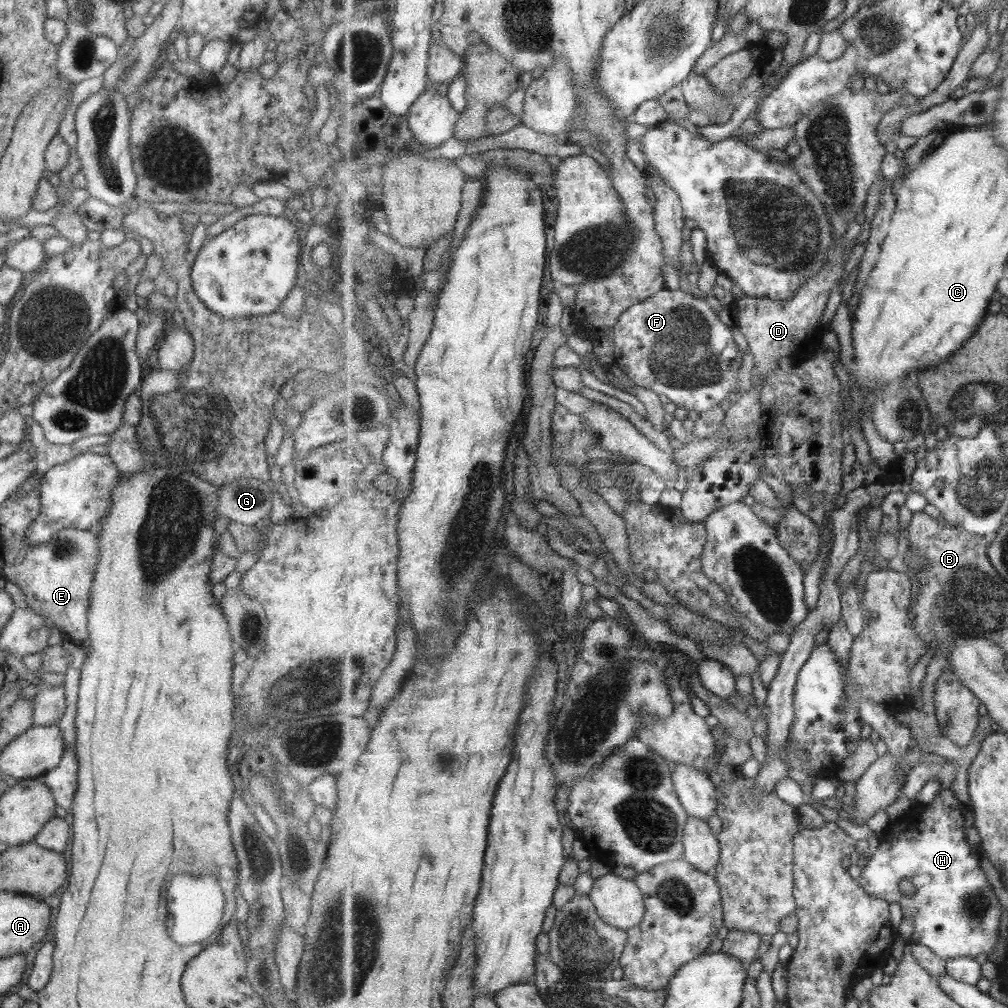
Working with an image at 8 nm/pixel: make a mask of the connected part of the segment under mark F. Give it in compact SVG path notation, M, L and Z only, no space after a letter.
M665 288L661 292L654 294L650 299L634 304L631 308L628 308L619 317L618 323L614 326L612 336L615 342L613 350L615 361L622 372L630 378L635 385L650 388L657 392L657 394L664 394L675 405L687 411L692 410L693 412L700 413L713 410L713 408L717 408L718 405L726 406L732 397L740 391L739 374L741 374L741 370L743 370L743 351L741 351L741 348L735 343L735 340L739 338L733 337L731 327L726 326L719 320L719 316L717 316L715 311L709 307L709 304L707 304L703 298L699 299L699 297L691 295L691 293L685 293L681 290Z

